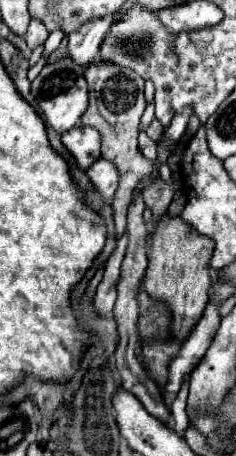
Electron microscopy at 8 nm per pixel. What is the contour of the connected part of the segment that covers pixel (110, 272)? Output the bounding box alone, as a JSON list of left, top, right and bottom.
[93,232,127,318]

